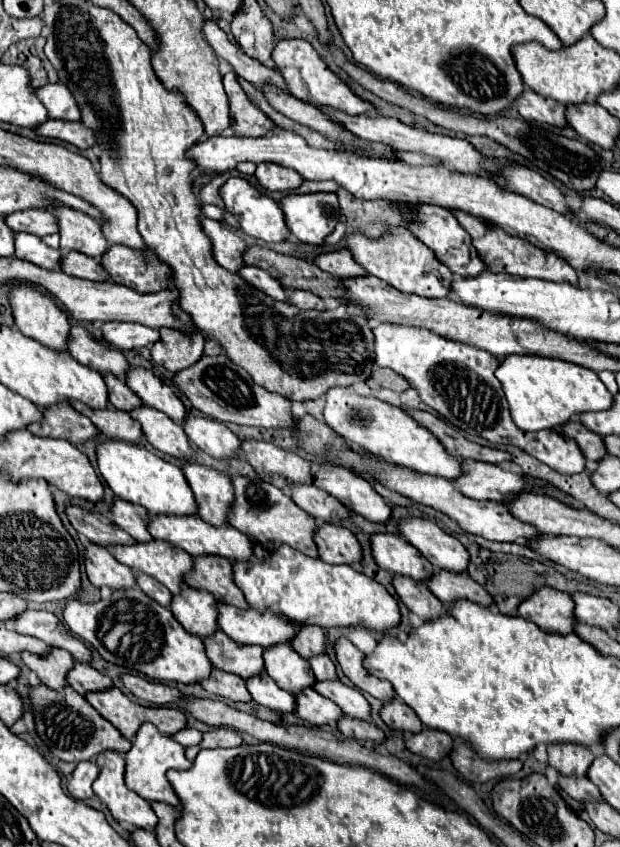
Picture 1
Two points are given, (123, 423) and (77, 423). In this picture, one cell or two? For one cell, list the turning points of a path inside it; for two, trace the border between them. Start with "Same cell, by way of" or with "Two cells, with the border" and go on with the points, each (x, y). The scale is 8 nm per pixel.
Two cells, with the border (72, 404), (73, 408), (87, 416), (100, 432)

